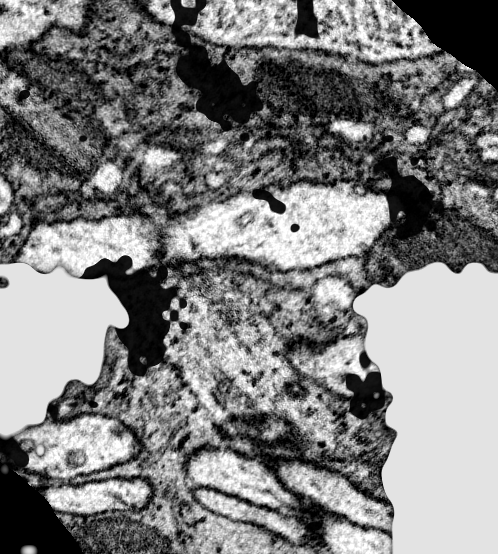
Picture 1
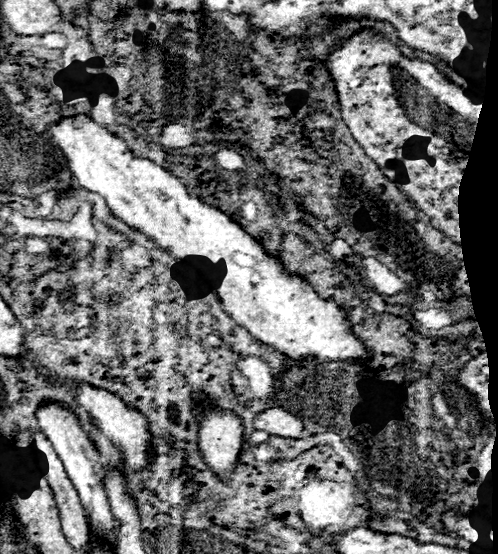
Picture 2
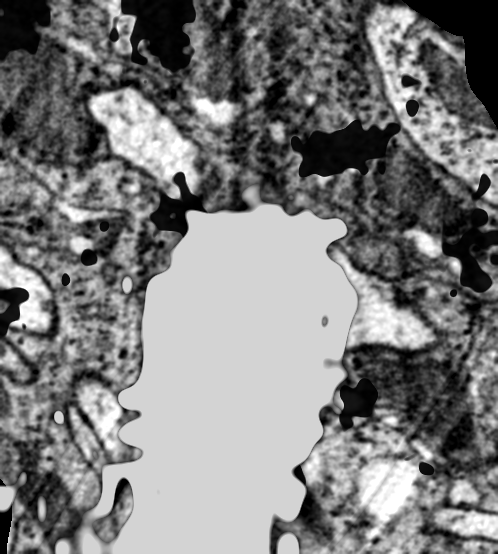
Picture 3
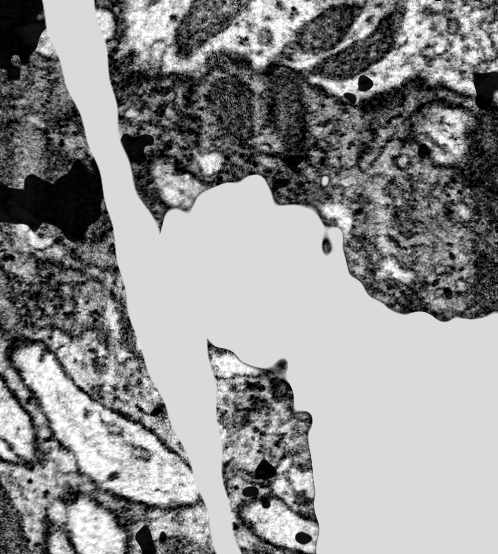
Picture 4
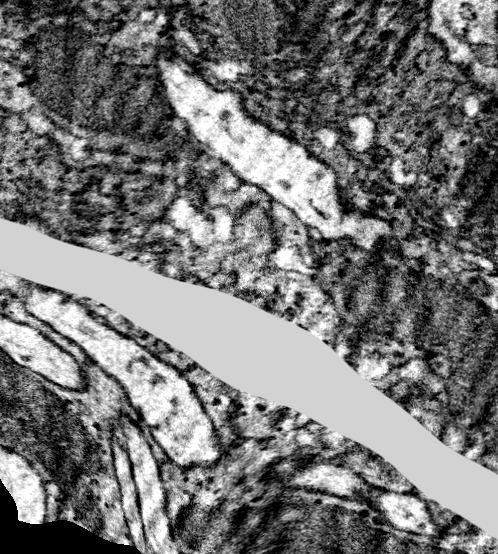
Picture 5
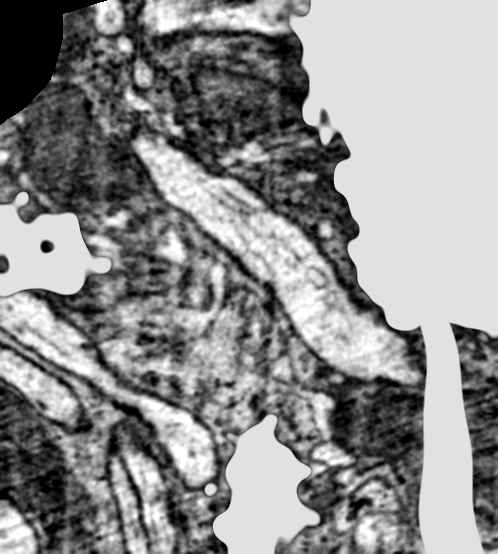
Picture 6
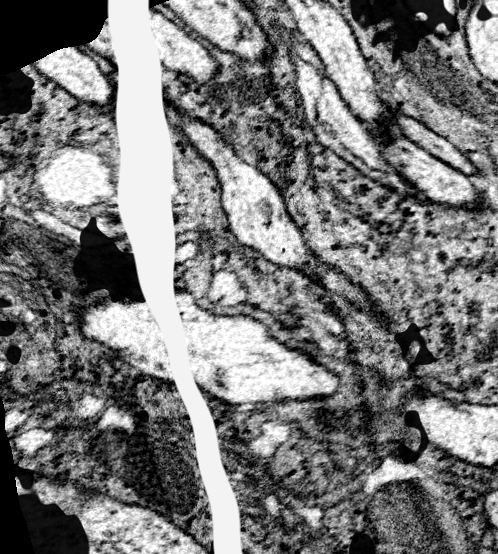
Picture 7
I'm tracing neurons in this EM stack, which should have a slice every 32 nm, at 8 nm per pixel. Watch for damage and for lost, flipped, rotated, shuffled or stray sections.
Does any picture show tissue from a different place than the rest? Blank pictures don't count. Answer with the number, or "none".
none

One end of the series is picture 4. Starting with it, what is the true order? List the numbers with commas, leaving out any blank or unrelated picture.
4, 5, 6, 2, 1, 3, 7

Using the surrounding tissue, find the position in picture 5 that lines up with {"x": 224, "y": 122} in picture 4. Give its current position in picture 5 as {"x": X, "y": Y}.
{"x": 241, "y": 34}

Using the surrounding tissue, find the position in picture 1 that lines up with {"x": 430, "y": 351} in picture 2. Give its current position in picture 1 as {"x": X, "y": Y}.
{"x": 434, "y": 164}

